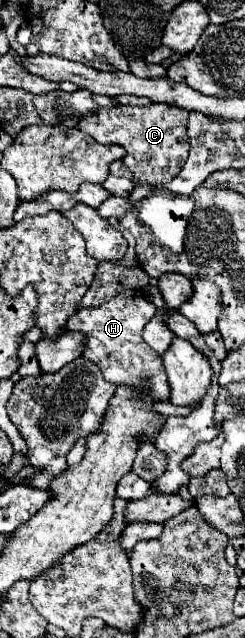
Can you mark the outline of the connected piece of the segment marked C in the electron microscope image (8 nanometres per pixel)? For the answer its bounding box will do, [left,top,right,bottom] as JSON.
[77,103,189,183]

